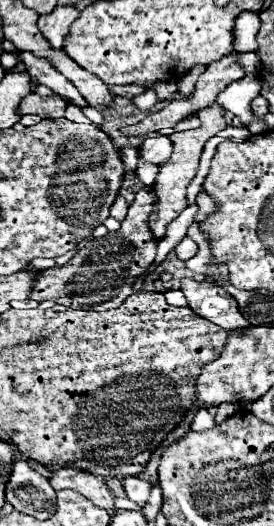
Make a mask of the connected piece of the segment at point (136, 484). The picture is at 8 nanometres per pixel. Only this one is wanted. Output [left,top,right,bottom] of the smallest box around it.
[122,476,150,504]

